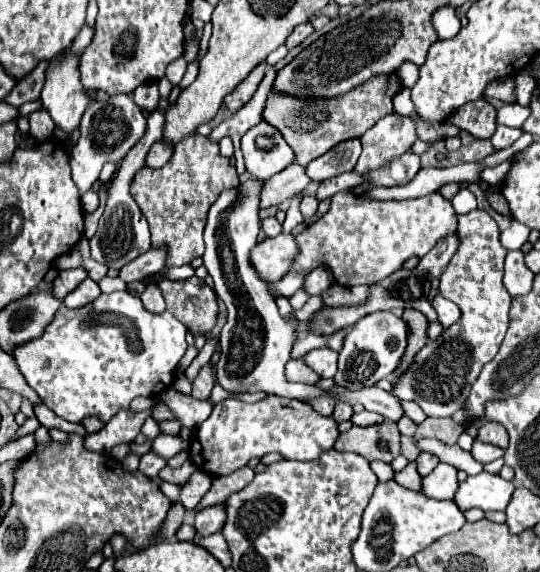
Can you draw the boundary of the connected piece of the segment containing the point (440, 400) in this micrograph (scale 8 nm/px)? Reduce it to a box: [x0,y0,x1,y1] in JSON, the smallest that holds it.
[392,209,510,417]

